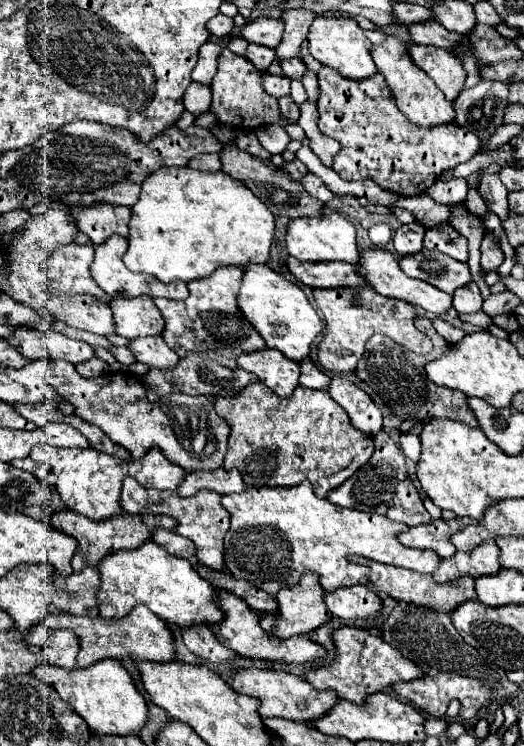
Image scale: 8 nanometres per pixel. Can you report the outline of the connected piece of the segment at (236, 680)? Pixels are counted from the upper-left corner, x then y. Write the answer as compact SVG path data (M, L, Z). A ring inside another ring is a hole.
M263 668L237 670L231 676L229 686L235 692L257 698L261 702L259 704L261 718L287 718L287 720L295 720L295 722L309 722L309 720L315 720L315 718L321 718L323 714L327 714L329 708L333 708L333 704L339 700L333 690L319 692L303 678L283 672L283 670L263 670Z

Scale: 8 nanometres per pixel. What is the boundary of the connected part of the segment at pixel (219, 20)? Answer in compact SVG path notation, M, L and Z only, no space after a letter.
M217 14L217 16L211 18L209 24L207 24L207 30L209 30L213 36L217 36L217 38L231 34L231 28L233 28L233 18L223 16L223 14Z

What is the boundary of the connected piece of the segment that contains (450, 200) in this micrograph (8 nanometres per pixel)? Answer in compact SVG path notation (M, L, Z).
M437 180L427 194L437 202L437 204L457 204L457 202L465 202L467 198L467 182L461 180Z

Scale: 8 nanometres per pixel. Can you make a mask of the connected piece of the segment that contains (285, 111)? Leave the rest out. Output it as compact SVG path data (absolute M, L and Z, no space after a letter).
M281 96L279 98L279 108L281 108L281 114L289 120L289 122L295 122L299 118L299 106L293 102L291 96Z

